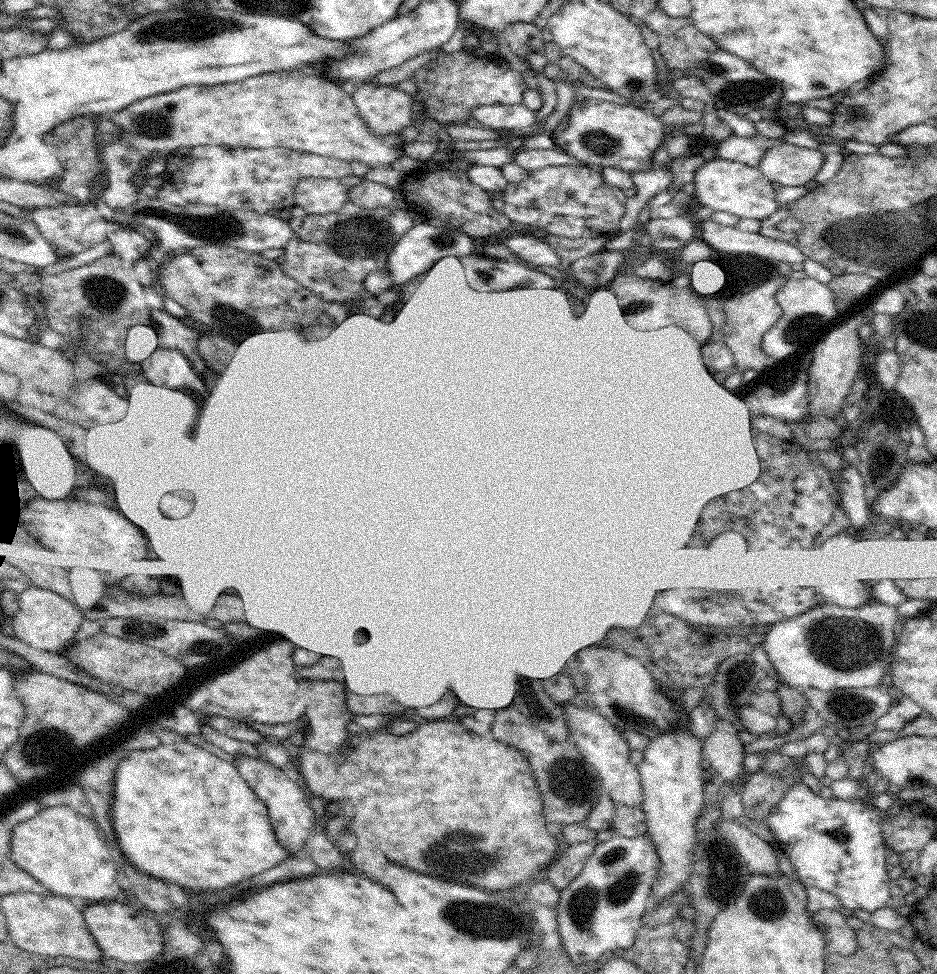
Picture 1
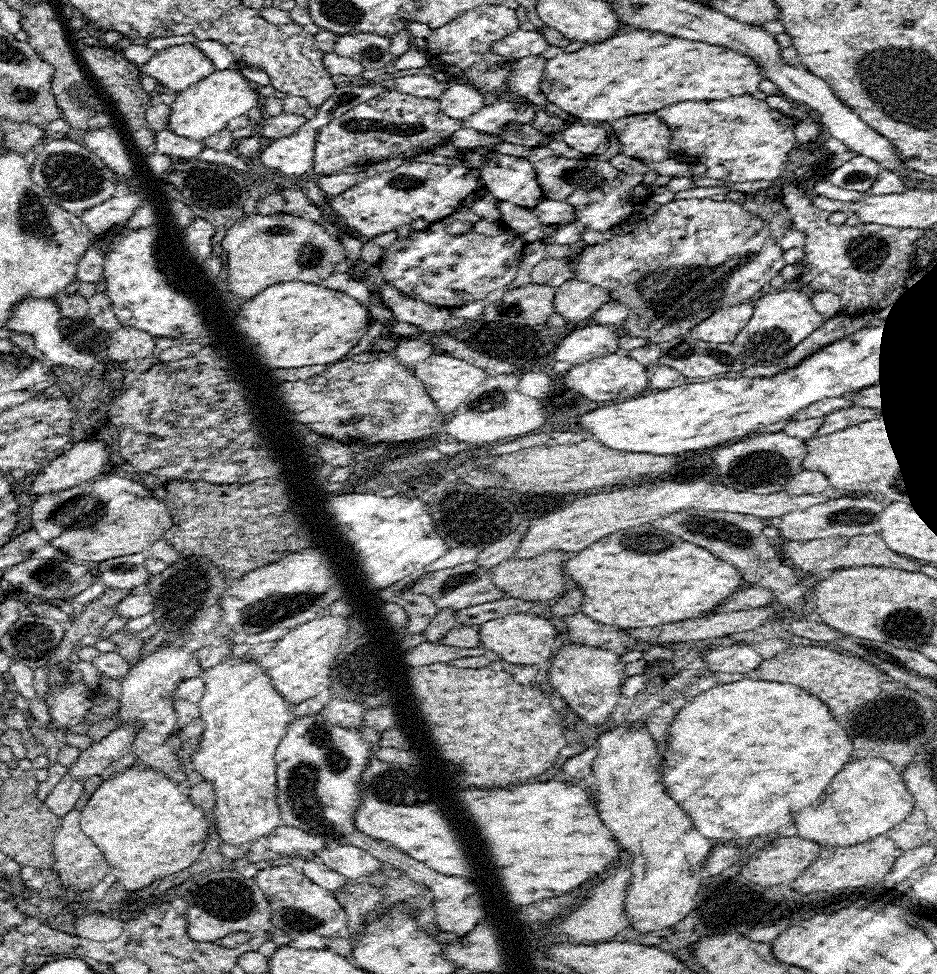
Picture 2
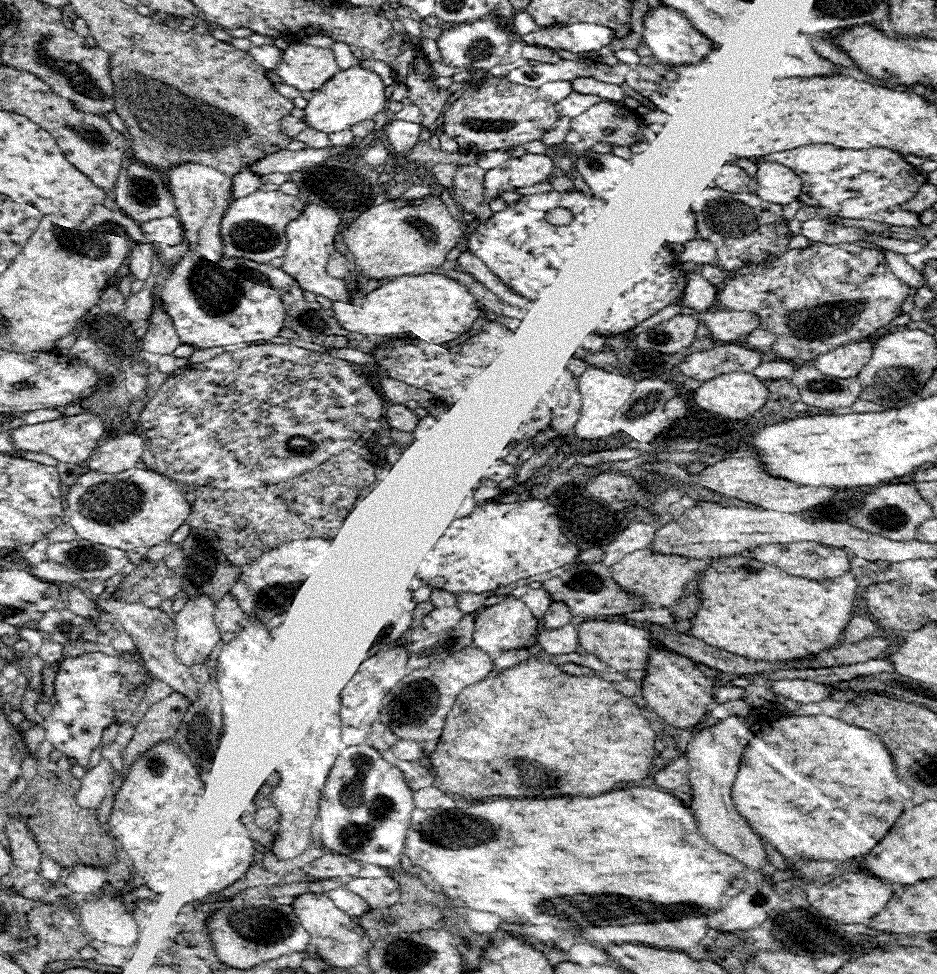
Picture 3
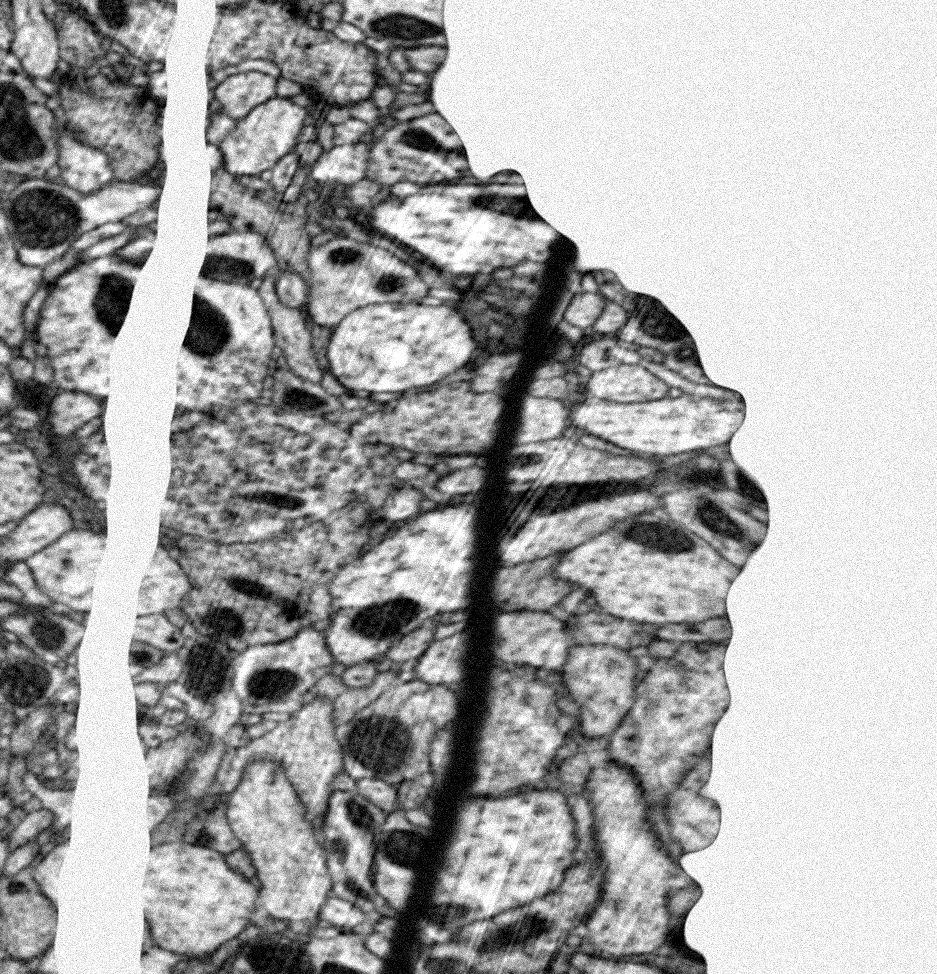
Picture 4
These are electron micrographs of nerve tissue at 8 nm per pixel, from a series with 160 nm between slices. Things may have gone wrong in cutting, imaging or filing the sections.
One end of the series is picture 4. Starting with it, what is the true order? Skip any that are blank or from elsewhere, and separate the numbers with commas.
4, 2, 3, 1

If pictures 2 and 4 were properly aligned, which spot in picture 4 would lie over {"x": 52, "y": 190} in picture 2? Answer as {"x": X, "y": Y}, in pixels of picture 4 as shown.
{"x": 20, "y": 232}

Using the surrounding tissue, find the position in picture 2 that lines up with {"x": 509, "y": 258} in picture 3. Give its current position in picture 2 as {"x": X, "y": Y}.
{"x": 399, "y": 267}

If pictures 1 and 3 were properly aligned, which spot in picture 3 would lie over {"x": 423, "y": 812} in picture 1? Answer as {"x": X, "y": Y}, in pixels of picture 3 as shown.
{"x": 549, "y": 738}

